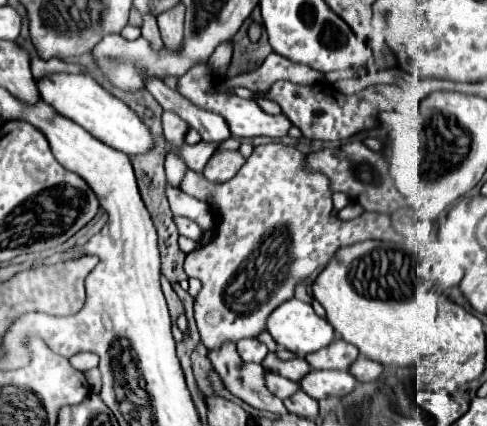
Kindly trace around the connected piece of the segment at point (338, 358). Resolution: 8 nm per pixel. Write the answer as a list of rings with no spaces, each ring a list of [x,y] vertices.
[[[337,339],[331,347],[325,347],[323,351],[315,351],[315,355],[307,355],[307,361],[313,369],[347,371],[357,357],[359,357],[359,349],[355,345],[349,345],[343,339]]]

